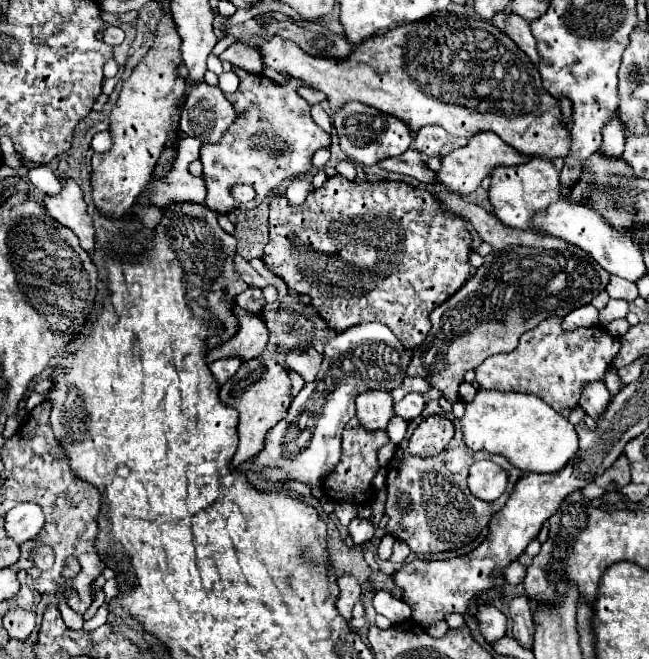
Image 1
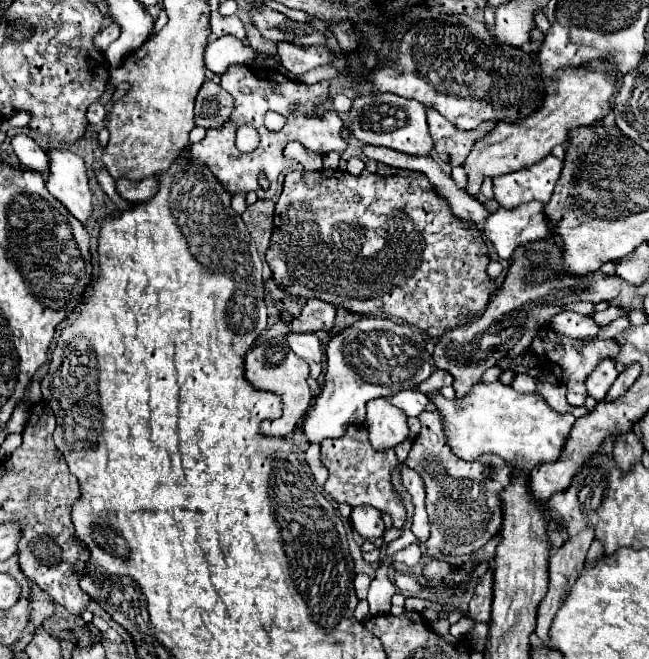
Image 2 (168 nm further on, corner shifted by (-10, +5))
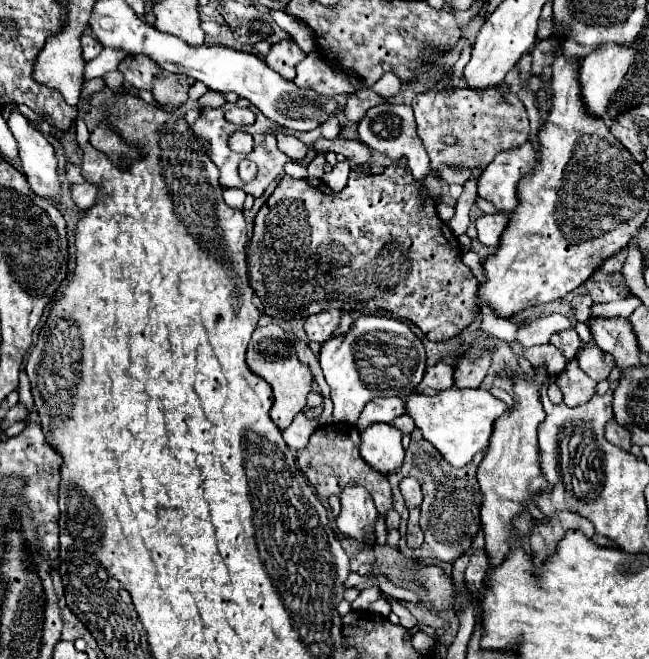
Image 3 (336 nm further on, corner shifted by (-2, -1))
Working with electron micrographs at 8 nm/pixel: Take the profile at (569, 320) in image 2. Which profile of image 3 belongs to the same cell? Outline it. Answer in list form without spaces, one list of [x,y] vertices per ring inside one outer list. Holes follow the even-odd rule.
[[[570,328],[570,330],[562,330],[562,332],[552,334],[550,344],[556,346],[556,348],[560,348],[562,354],[564,354],[564,358],[566,358],[566,362],[570,362],[570,360],[574,360],[574,356],[576,356],[576,350],[578,350],[578,346],[580,346],[580,338],[578,338],[578,334]]]

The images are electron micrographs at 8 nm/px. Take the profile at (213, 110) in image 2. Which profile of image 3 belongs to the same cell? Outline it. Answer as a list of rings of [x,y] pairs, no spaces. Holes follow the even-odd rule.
[[[208,90],[208,92],[198,100],[198,104],[200,104],[202,108],[206,108],[206,106],[210,106],[210,108],[220,108],[224,102],[226,102],[224,94],[214,92],[214,90]]]

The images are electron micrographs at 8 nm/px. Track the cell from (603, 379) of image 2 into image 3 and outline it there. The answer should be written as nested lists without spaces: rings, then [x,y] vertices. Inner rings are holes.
[[[582,342],[576,354],[576,360],[578,360],[578,366],[596,382],[608,380],[610,370],[616,366],[614,358],[602,352],[594,342]]]

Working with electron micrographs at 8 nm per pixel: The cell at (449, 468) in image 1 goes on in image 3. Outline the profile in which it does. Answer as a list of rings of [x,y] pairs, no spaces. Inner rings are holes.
[[[418,428],[412,432],[410,446],[406,448],[406,458],[402,464],[402,470],[398,474],[392,474],[388,478],[394,494],[394,510],[400,514],[400,538],[398,548],[400,554],[408,560],[442,560],[442,562],[456,562],[464,552],[470,550],[474,536],[480,528],[480,502],[482,492],[478,488],[476,480],[476,466],[484,458],[484,454],[476,454],[474,460],[462,468],[454,468],[438,456],[436,448],[428,444],[422,438],[422,432]],[[406,476],[414,476],[422,484],[424,502],[422,502],[422,514],[420,514],[420,528],[424,530],[424,544],[420,548],[408,548],[406,542],[407,520],[409,513],[399,489],[400,480]]]

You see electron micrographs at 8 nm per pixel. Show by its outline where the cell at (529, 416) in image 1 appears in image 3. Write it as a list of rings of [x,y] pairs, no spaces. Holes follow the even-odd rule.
[[[448,388],[438,392],[436,396],[426,394],[410,394],[406,398],[406,414],[412,416],[416,426],[422,430],[422,436],[444,456],[446,462],[450,462],[454,468],[466,466],[476,452],[486,450],[492,426],[496,418],[500,418],[506,412],[506,404],[498,398],[494,398],[488,390],[482,388]]]

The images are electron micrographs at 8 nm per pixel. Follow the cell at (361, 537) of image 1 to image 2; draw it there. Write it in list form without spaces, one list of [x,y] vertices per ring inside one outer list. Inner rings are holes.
[[[356,506],[356,508],[352,508],[350,518],[352,518],[354,530],[362,538],[378,538],[386,530],[386,526],[382,522],[382,512],[376,510],[374,506]]]

